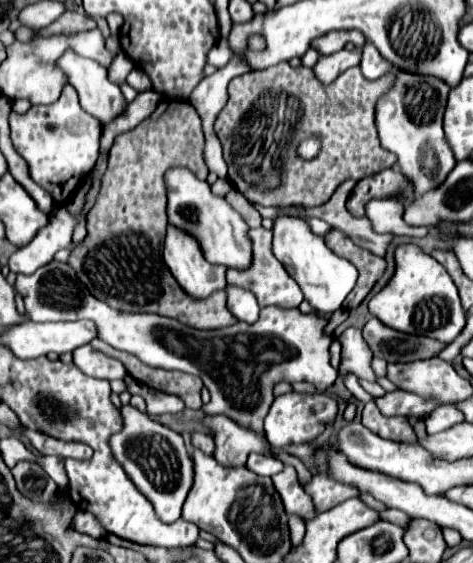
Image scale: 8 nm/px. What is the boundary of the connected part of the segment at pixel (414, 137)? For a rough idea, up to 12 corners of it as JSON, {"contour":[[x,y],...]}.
{"contour":[[363,44],[367,80],[395,76],[375,110],[381,146],[417,196],[457,164],[443,134],[449,86]]}

